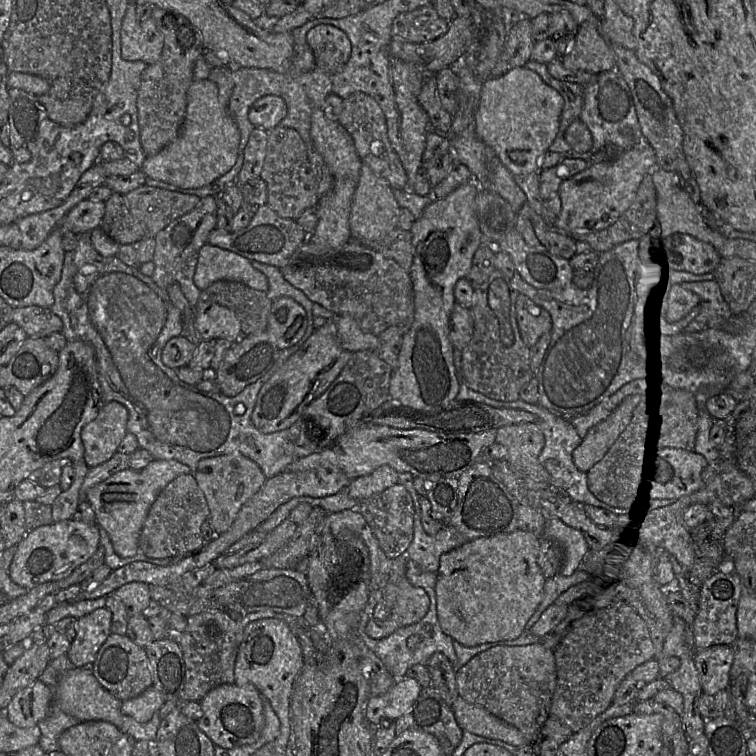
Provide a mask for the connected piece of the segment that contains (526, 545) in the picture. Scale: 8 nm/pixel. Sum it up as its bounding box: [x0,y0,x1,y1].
[435,529,546,647]

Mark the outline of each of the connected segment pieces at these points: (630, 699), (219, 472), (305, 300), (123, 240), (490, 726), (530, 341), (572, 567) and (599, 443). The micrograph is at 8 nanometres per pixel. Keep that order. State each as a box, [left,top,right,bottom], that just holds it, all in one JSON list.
[[612,659,659,706],[194,452,267,534],[251,260,315,341],[100,193,144,245],[451,696,528,747],[516,294,552,348],[543,518,589,576],[572,395,642,472]]

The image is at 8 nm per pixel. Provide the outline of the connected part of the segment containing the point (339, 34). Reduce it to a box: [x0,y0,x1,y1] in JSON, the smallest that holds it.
[307,24,352,72]

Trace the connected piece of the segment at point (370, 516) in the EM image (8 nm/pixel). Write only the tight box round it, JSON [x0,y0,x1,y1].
[357,484,415,558]

